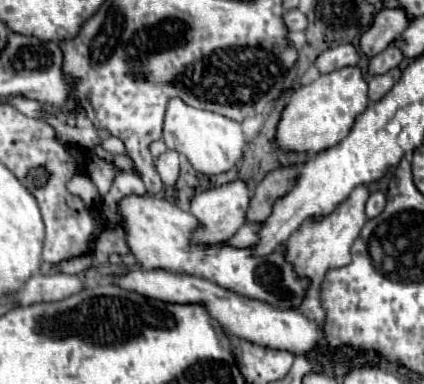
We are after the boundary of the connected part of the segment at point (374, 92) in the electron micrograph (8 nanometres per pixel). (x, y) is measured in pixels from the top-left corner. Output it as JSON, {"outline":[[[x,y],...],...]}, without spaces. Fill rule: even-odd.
{"outline":[[[393,68],[393,70],[389,70],[383,76],[369,76],[367,78],[369,100],[373,100],[373,102],[381,100],[393,88],[393,84],[399,80],[399,76],[401,76],[401,70],[399,68]]]}

